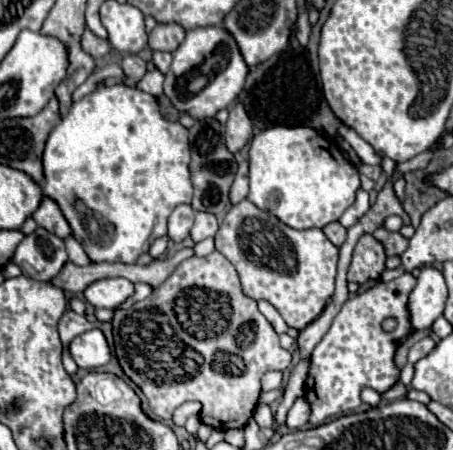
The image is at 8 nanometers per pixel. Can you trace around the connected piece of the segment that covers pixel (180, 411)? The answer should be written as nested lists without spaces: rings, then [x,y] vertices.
[[[198,402],[186,403],[176,409],[173,415],[173,421],[176,425],[184,427],[188,415],[192,412],[199,413],[201,404]]]

